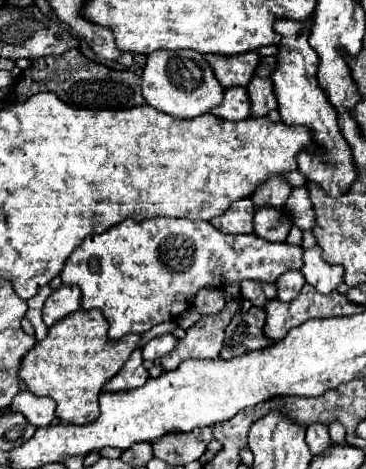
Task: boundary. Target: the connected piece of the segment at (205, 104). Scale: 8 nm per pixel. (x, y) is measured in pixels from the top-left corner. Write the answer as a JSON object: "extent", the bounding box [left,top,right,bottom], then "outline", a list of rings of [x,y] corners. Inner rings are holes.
{"extent":[142,49,224,119],"outline":[[[158,49],[148,55],[146,67],[142,73],[142,95],[148,105],[152,105],[158,111],[170,113],[174,117],[192,119],[204,113],[210,113],[214,107],[218,107],[224,99],[224,89],[218,83],[210,63],[190,49],[182,51],[170,51],[170,49]]]}

